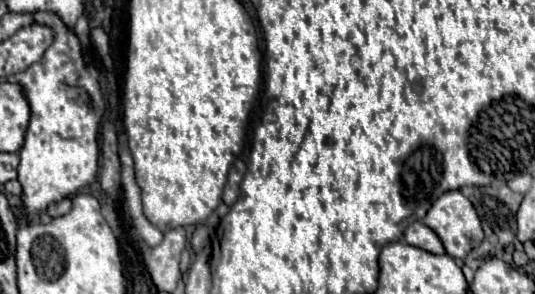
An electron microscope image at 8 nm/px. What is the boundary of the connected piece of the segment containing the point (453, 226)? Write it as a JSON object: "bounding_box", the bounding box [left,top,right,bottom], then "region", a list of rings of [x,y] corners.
{"bounding_box":[424,190,484,260],"region":[[[452,190],[452,192],[442,194],[432,204],[432,208],[428,210],[428,214],[424,218],[424,224],[430,226],[440,236],[440,240],[444,242],[446,254],[450,254],[456,260],[464,260],[468,256],[468,252],[472,252],[484,240],[480,218],[478,218],[472,202],[466,196],[462,196],[460,190]]]}

